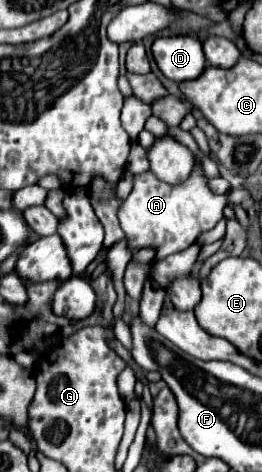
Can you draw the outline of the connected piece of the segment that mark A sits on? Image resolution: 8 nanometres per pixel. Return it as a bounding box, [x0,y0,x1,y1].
[118,156,228,270]

